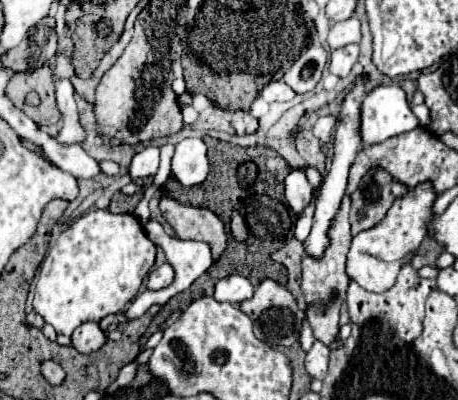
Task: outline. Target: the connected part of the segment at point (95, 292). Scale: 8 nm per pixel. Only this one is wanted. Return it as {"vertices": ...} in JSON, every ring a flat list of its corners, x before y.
{"vertices":[[93,210,73,222,65,232,61,232,57,244,47,252,39,268,33,308,37,314,43,316,45,322,49,322,57,330,57,334,71,336,71,332,83,322,99,322,103,316,117,314,119,310,123,310,137,296,143,278,155,264,155,254,157,246,147,238,141,222,133,214]]}

